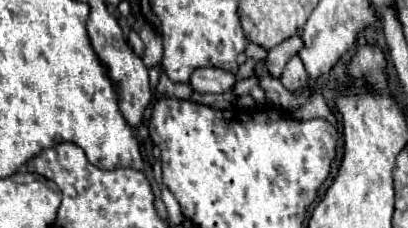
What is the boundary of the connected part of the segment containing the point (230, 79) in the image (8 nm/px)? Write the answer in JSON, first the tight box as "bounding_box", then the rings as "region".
{"bounding_box":[190,67,236,93],"region":[[[202,67],[194,71],[190,85],[196,93],[228,93],[236,85],[236,75],[216,67]]]}

